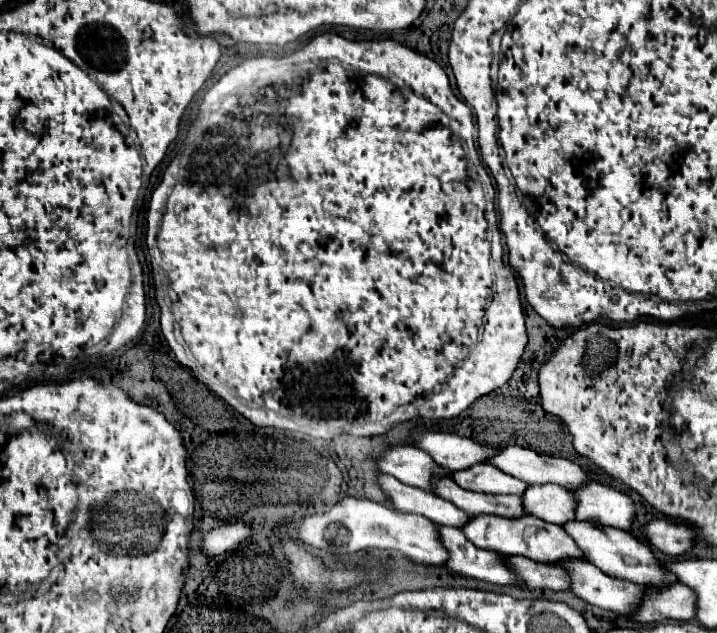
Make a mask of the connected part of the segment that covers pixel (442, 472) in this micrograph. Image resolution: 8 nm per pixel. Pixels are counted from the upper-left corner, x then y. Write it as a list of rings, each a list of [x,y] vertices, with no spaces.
[[[408,445],[388,449],[384,457],[378,459],[378,467],[382,473],[388,473],[398,481],[428,493],[432,493],[434,477],[452,477],[452,473],[446,467],[434,463],[434,459],[426,455],[422,449]]]

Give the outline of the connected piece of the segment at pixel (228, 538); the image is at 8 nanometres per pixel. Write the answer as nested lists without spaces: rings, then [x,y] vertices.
[[[220,525],[212,529],[208,535],[204,535],[204,549],[208,551],[208,555],[220,555],[232,545],[246,541],[250,535],[250,525]]]

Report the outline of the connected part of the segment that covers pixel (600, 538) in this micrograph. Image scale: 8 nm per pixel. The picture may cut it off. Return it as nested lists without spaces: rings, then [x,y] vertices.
[[[572,521],[562,527],[568,531],[568,535],[572,535],[572,539],[584,551],[586,559],[590,563],[594,563],[600,571],[604,571],[612,577],[628,579],[628,581],[634,581],[640,585],[656,585],[656,587],[670,587],[672,583],[678,581],[676,575],[672,575],[670,571],[664,571],[660,559],[656,559],[654,551],[646,543],[638,541],[636,537],[632,537],[626,531],[596,525],[596,523],[584,523],[584,521]]]

